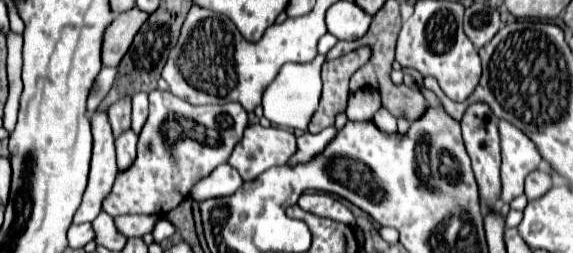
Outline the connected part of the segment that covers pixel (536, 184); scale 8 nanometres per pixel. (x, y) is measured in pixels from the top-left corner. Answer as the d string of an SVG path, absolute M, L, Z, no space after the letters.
M536 169L526 177L526 197L528 201L542 197L552 187L552 177L546 169Z

